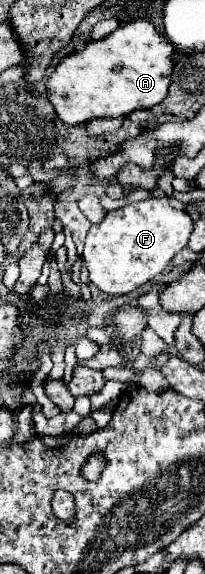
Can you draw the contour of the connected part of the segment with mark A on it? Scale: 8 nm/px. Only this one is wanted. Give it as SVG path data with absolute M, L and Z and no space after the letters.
M146 20L118 26L110 36L92 40L84 50L72 52L60 60L48 80L48 102L54 106L58 118L70 126L152 108L168 94L172 52L172 44Z

